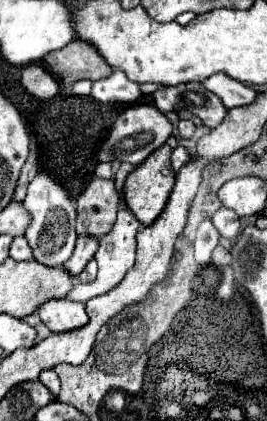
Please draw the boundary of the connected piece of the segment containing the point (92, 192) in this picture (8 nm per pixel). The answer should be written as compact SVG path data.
M94 178L76 200L76 234L92 238L106 236L114 226L118 206L120 194L114 188L114 182Z

